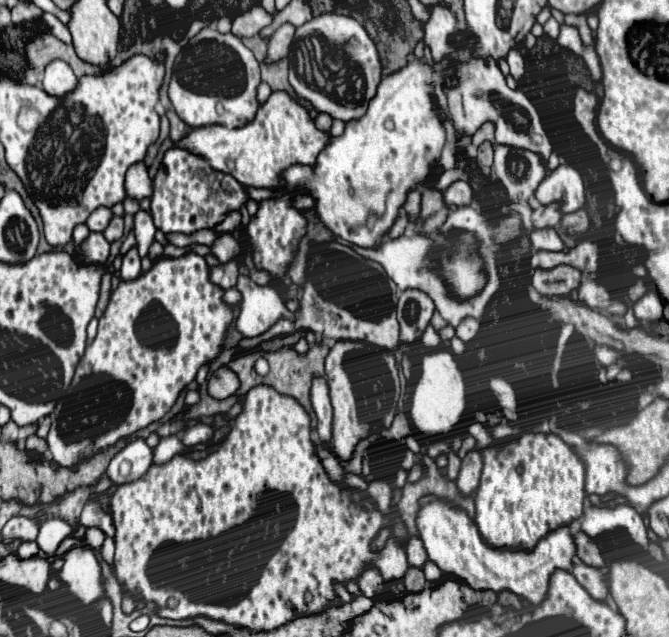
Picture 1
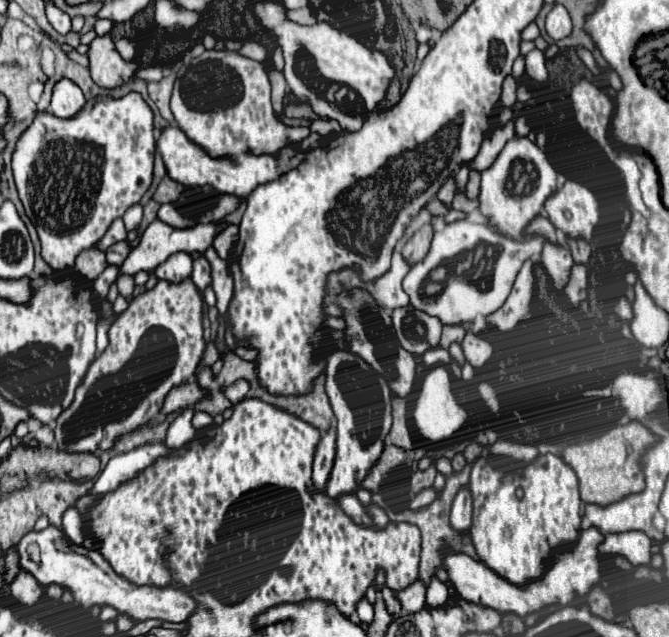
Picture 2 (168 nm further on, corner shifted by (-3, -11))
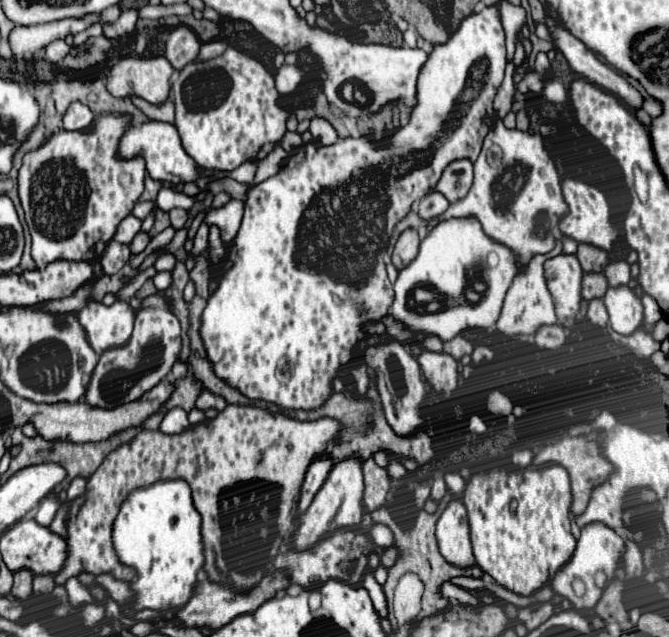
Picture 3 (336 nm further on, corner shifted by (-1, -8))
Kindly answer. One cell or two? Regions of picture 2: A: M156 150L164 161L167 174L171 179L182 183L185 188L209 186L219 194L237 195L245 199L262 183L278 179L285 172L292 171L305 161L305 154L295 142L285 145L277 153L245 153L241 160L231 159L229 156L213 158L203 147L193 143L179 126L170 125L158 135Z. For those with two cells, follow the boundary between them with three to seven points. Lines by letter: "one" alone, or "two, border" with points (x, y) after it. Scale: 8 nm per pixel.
A: one

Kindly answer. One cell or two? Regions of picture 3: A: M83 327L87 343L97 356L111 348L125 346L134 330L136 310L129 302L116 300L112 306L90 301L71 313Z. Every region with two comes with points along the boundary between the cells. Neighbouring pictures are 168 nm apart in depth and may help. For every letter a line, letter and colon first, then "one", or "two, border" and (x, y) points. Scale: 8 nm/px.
A: one

